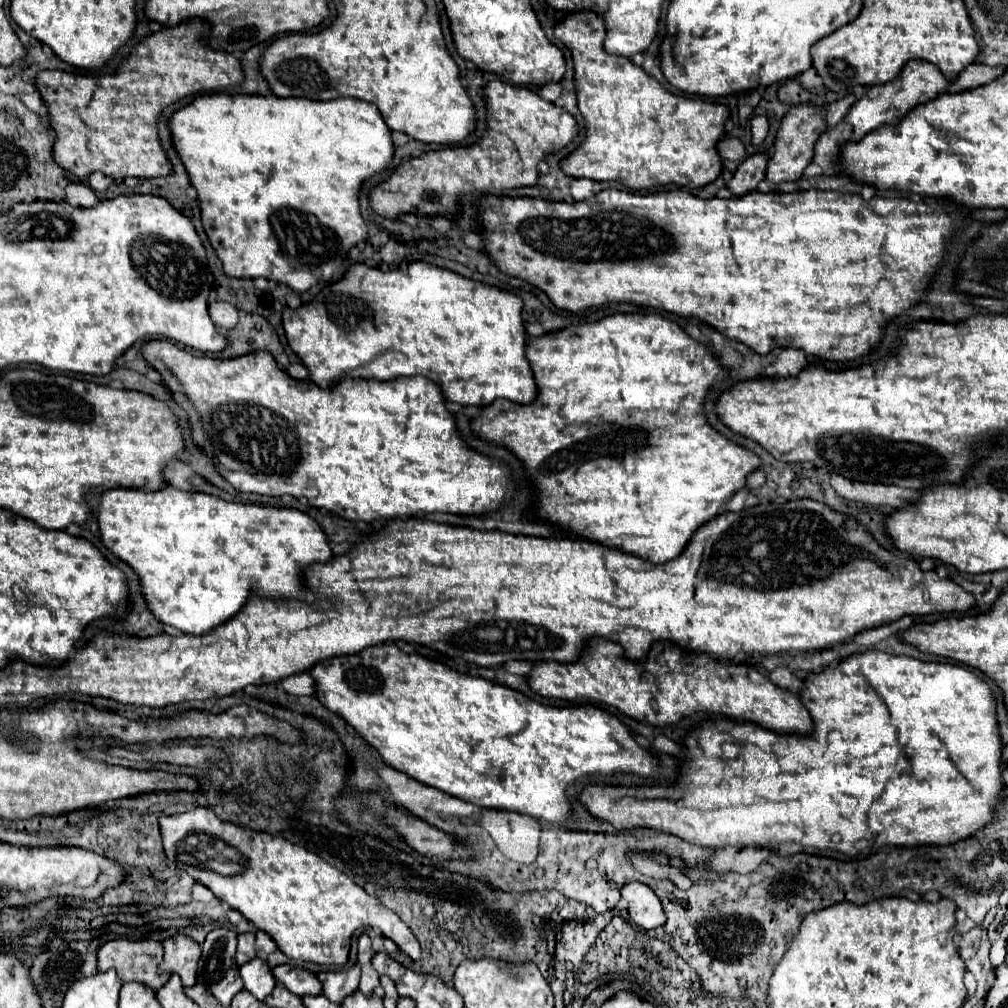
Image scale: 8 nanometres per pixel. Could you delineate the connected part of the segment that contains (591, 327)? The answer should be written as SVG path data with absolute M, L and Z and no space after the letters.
M612 314L604 316L598 322L584 322L576 326L568 326L564 330L530 338L526 356L530 358L530 366L536 376L538 384L538 398L532 402L532 406L518 406L508 400L494 400L490 406L482 410L482 414L474 420L474 432L478 432L482 438L490 442L498 442L508 446L526 466L530 476L538 482L538 514L550 522L562 524L568 532L578 534L588 540L606 542L614 548L624 548L624 552L632 552L636 556L644 556L656 564L662 564L664 560L674 560L684 552L688 542L692 540L694 532L704 526L708 520L720 514L720 508L742 488L746 488L746 478L760 468L760 458L722 436L718 430L714 430L704 414L704 398L712 390L712 384L726 382L728 370L720 364L716 354L704 344L694 340L682 326L676 322L660 316L660 314Z

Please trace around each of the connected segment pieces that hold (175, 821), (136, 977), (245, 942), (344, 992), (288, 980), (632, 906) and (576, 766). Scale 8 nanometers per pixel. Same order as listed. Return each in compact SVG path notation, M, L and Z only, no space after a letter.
M202 806L192 812L160 818L160 830L164 836L164 850L168 860L172 860L180 870L188 872L196 882L210 888L222 902L230 904L230 908L242 912L246 920L250 920L258 930L266 932L278 944L280 952L284 952L284 956L294 962L344 966L348 962L350 938L354 930L364 926L380 928L380 932L392 942L396 942L396 946L412 960L418 960L422 956L416 936L392 910L384 908L374 896L370 896L364 888L352 882L336 866L328 864L318 854L296 846L282 836L252 832L236 824L222 822L210 808Z
M110 940L98 950L98 970L116 970L122 982L140 982L154 992L160 990L170 974L158 974L162 944L154 940Z
M240 934L238 936L238 950L236 950L236 964L242 966L248 960L252 960L256 956L254 950L254 934Z
M352 966L348 970L338 970L338 972L322 972L318 974L318 980L322 982L322 994L336 1002L342 1004L342 1000L346 996L350 996L352 992L358 990L358 982L360 982L360 966Z
M276 966L272 968L272 974L276 982L284 984L292 994L296 996L318 996L320 994L320 982L314 974L298 968L298 966Z
M628 882L622 888L622 898L628 902L630 918L644 930L652 930L664 924L666 916L658 896L642 882Z
M388 644L386 646L372 646L372 648L362 650L360 654L354 654L354 656L338 656L338 658L322 660L320 664L316 664L312 668L312 676L316 680L318 700L326 708L330 708L332 712L340 714L358 732L358 736L362 736L384 758L386 764L390 764L398 772L404 772L410 778L414 778L414 780L418 780L418 782L422 782L426 786L438 788L438 790L442 790L442 792L446 792L450 796L456 796L456 798L460 798L464 802L472 802L472 804L482 806L482 808L494 808L494 810L506 810L506 812L518 812L518 814L534 816L534 818L550 822L550 824L556 822L564 830L574 832L574 830L578 830L576 828L578 816L572 810L572 804L570 804L570 798L568 798L566 790L570 786L574 786L578 780L590 778L590 776L614 776L616 772L630 772L630 774L638 774L642 778L656 778L656 776L660 776L660 762L658 762L658 758L650 750L642 748L634 740L634 732L624 722L620 722L616 716L608 714L602 708L596 708L592 704L572 706L572 708L546 706L546 704L540 704L536 700L530 700L522 692L516 692L516 690L512 690L508 686L500 686L500 684L488 682L484 678L472 678L468 674L460 674L460 672L448 668L446 664L432 662L432 660L420 656L420 654L404 654L396 646L388 646Z

